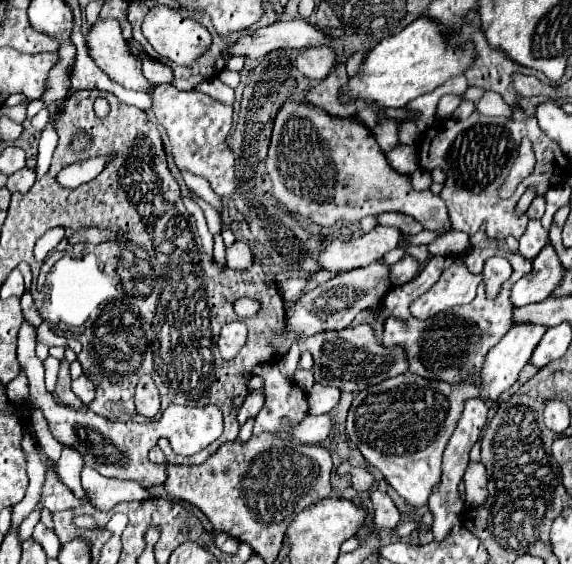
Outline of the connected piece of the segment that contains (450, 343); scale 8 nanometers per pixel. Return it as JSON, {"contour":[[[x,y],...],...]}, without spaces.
{"contour":[[[471,249],[469,255],[465,257],[465,265],[469,267],[471,273],[481,273],[483,265],[489,257],[507,257],[507,261],[513,267],[513,275],[501,285],[501,291],[497,295],[497,299],[487,299],[485,295],[485,287],[483,283],[477,289],[477,297],[469,303],[469,305],[461,305],[461,307],[453,307],[451,311],[445,311],[441,315],[435,315],[433,319],[427,321],[419,321],[413,319],[409,315],[409,305],[411,301],[429,291],[429,287],[439,279],[439,275],[443,273],[445,267],[449,267],[453,263],[451,257],[433,257],[425,269],[409,283],[401,285],[401,287],[393,287],[385,299],[383,305],[385,309],[391,313],[385,321],[385,331],[383,331],[383,343],[385,347],[395,347],[401,345],[407,351],[407,359],[409,359],[409,371],[421,377],[429,377],[429,379],[443,379],[447,383],[471,383],[479,377],[479,369],[483,365],[483,359],[487,355],[487,351],[499,343],[499,339],[509,331],[511,327],[511,317],[513,317],[513,305],[509,301],[509,293],[515,281],[519,281],[523,275],[527,275],[531,271],[531,261],[523,259],[517,253],[509,253],[509,251],[501,251],[501,249]]]}

